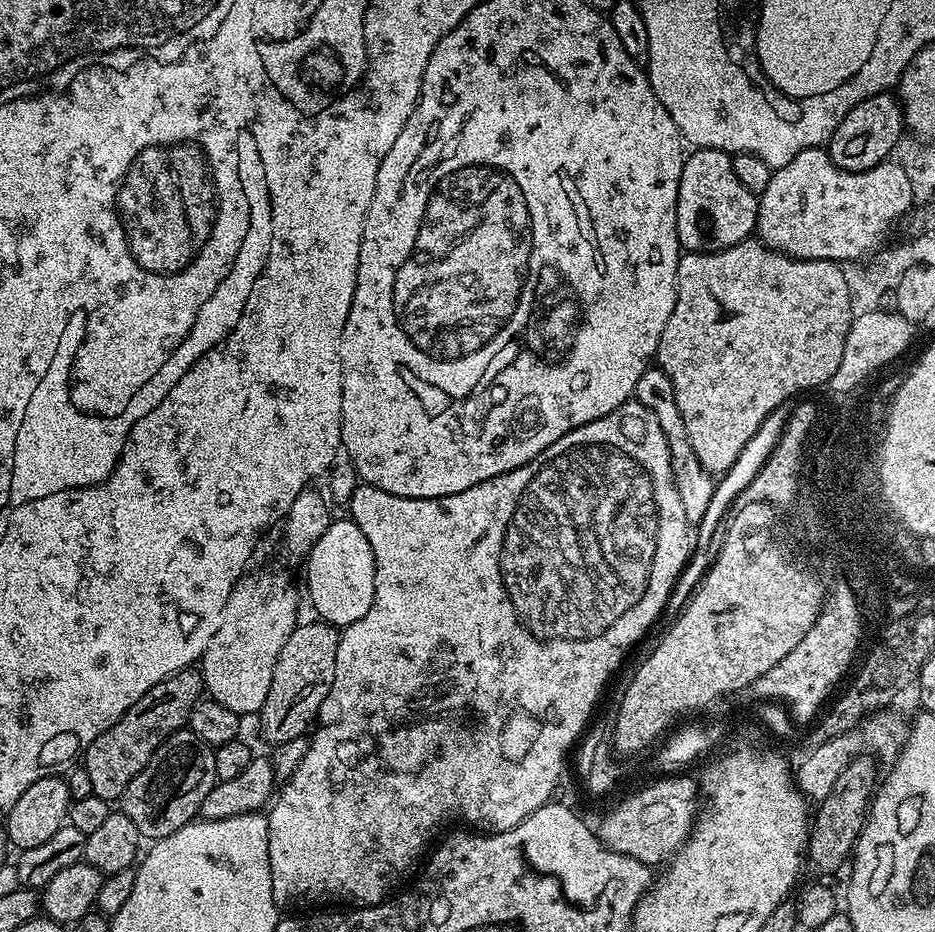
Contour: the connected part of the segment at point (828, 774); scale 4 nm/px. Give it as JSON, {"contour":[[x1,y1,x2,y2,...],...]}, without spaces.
{"contour":[[880,710,861,720,859,725,852,731,826,742,822,746,813,748,812,752,805,755,799,771,799,781,801,790,805,797,812,802,821,802,834,790,834,782,838,782,838,776,842,770,851,762,852,757,871,754,877,761,887,762,895,761,901,750,904,748,904,742,908,739,909,725,904,724,904,720,892,710]]}

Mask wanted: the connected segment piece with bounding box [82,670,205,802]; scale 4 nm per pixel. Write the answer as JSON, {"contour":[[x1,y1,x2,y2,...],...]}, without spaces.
{"contour":[[199,671,175,672,170,678,158,682,158,686,146,690,146,694,142,694,138,702,134,702,134,706,130,706,130,710,126,710,118,722,114,722,114,726,105,728,102,734,98,734,98,738,94,738,94,742,90,742,82,752,82,766,86,774,90,774,92,795,109,802,119,801,126,786,130,786,146,762,150,762,154,750,158,750,161,742,187,725,190,710,194,710,204,691]]}

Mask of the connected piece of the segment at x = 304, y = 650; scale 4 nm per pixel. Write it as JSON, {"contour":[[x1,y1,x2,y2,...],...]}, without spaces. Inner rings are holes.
{"contour":[[325,622,315,623,297,623,290,638,286,638,286,646,282,646,278,654,278,662,274,662,270,694,266,694,266,702,258,713,260,732,269,740,269,745,275,746,305,735,313,727,326,694,330,694,340,632]]}

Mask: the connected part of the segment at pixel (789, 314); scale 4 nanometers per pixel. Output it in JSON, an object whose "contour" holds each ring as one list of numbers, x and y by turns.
{"contour":[[749,238,729,248,684,252,681,255,676,271,674,310,662,330,662,338,656,347,654,360,658,367,672,379,674,402,678,402,682,422,686,422,686,434,690,438,690,446,694,446,694,454,698,454,698,462,702,462,706,471,713,474,728,472,741,454,743,446,754,437,755,431,772,410,799,397,799,392,804,392,807,388,816,388,819,384,827,385,831,381,834,370,838,370,838,362,842,362,846,334,850,330,853,319,850,295,846,280,843,278,843,267,835,260,795,260,784,252,775,252,756,238]]}

